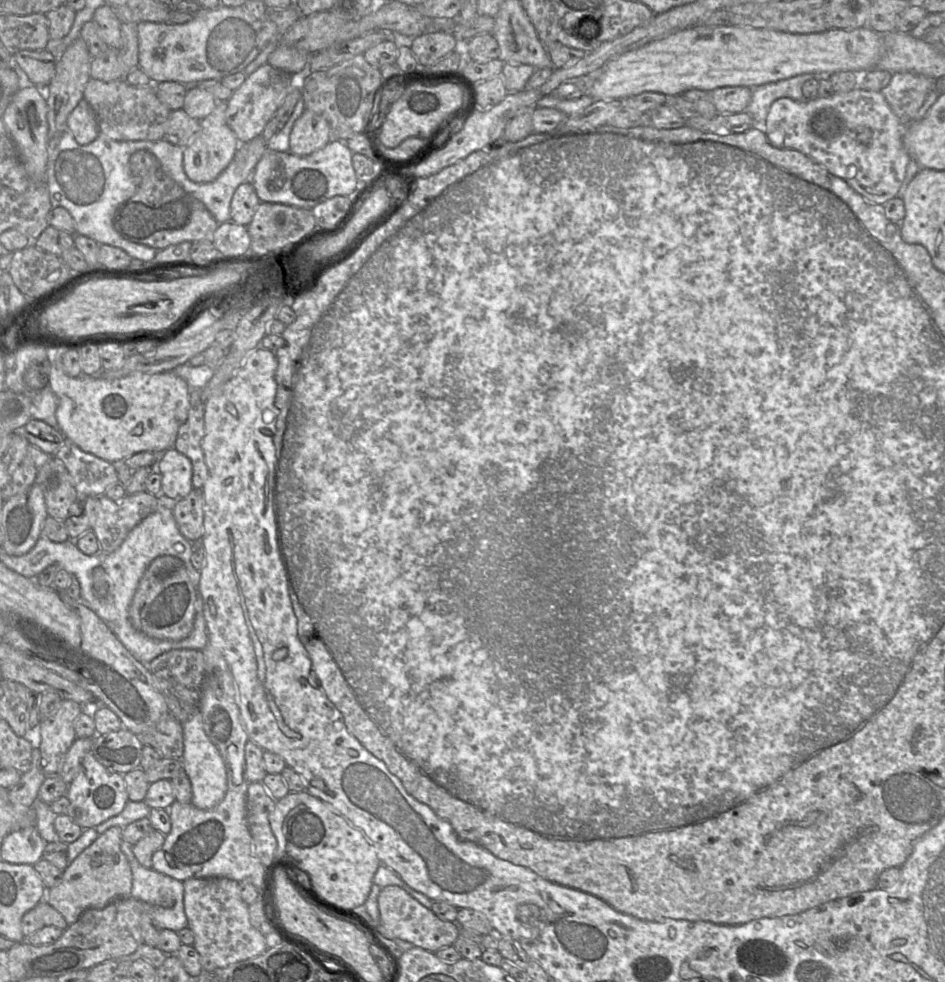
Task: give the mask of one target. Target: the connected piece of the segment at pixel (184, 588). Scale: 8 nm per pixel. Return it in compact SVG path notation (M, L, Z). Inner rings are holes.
M160 556L151 562L139 582L129 607L129 620L137 631L150 638L183 640L194 627L196 597L197 590L184 563L174 556Z

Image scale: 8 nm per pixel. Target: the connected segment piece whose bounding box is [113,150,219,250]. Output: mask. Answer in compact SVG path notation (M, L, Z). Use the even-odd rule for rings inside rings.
M138 150L129 160L136 178L136 193L118 207L113 215L113 228L125 240L161 250L184 241L213 242L219 223L206 206L167 176L160 162L149 151Z

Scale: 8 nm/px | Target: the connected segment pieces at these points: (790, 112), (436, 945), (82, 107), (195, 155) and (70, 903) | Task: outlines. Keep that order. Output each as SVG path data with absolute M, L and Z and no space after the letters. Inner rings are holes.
M856 87L850 92L834 93L827 98L803 101L777 99L769 109L764 132L773 146L805 154L844 180L868 202L883 205L895 197L901 197L902 183L911 160L904 146L907 125L909 124L903 124L893 113L881 92Z
M387 886L381 889L378 897L380 924L377 931L389 940L400 939L422 948L428 952L454 946L460 936L460 926L457 922L443 921L436 914L399 886Z
M84 98L79 101L77 106L69 114L67 127L80 145L90 144L99 135L100 132L96 116Z
M217 101L214 110L200 120L200 130L184 148L183 168L187 177L195 183L210 183L214 181L232 161L239 141L226 121L227 104Z
M114 826L97 839L64 870L62 881L47 890L46 900L65 919L68 925L75 923L88 909L102 909L111 902L131 897L132 871L121 851L123 828Z

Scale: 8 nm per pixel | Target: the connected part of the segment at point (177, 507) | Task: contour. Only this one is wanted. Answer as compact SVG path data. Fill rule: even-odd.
M193 489L184 499L175 503L172 513L180 533L190 542L203 536L204 498L201 489Z

